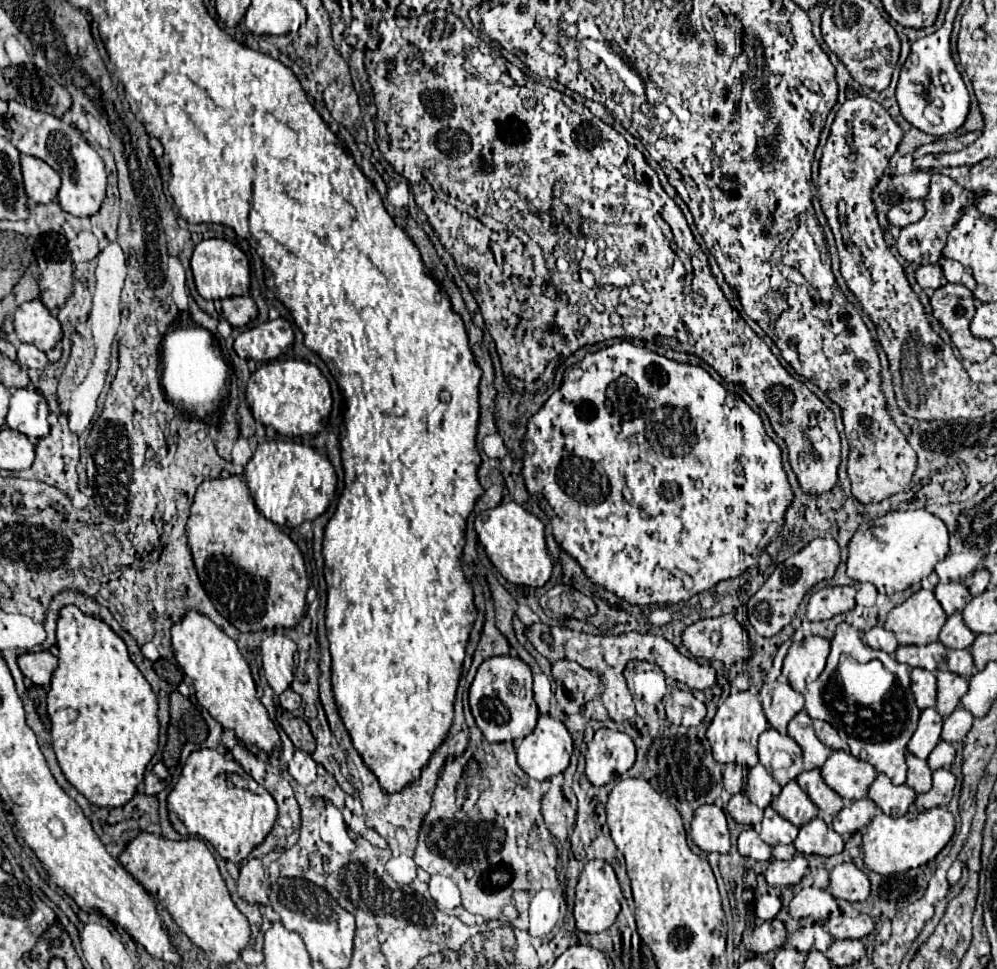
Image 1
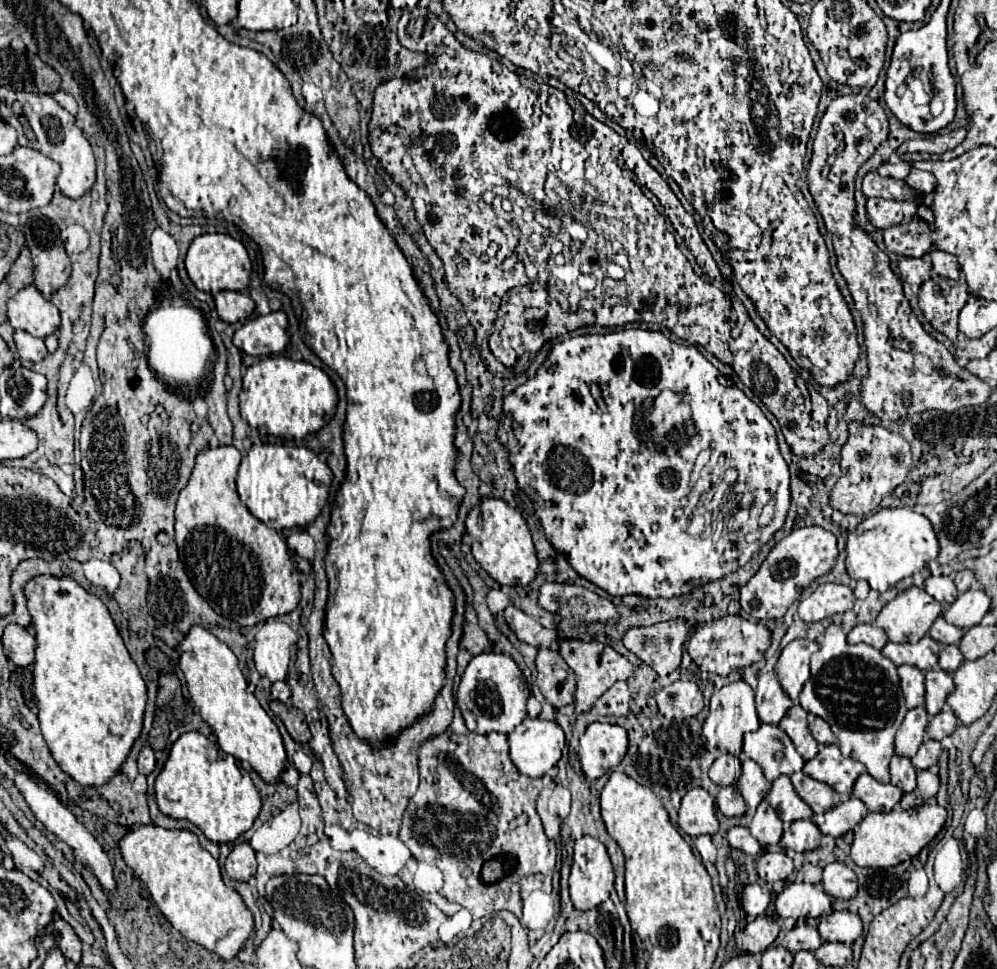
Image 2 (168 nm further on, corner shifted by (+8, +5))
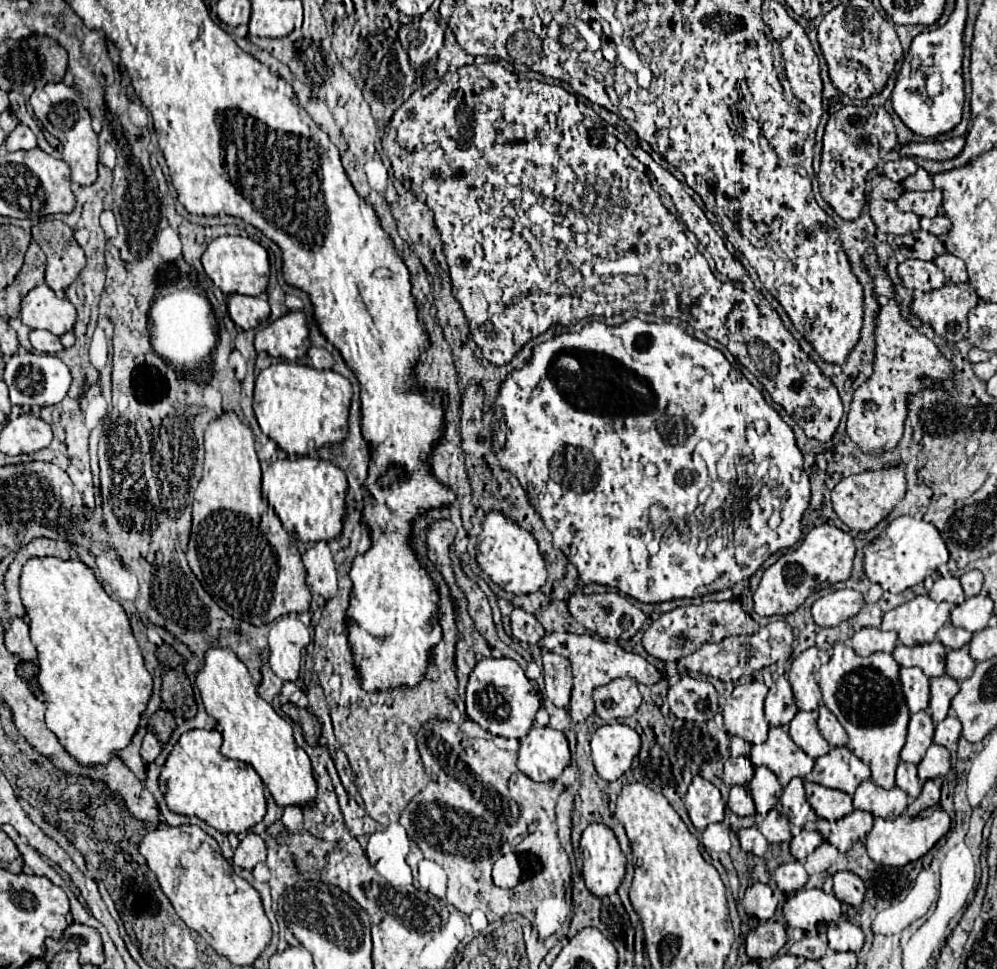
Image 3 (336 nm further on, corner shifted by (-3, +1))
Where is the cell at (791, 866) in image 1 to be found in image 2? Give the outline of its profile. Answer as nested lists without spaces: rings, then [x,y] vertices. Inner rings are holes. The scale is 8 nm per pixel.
[[[763,853],[757,861],[757,869],[761,879],[765,879],[767,883],[775,883],[787,881],[795,871],[795,865],[793,859],[785,853]]]

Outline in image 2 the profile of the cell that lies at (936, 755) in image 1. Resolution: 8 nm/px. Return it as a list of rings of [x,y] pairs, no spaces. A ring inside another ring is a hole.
[[[925,739],[917,751],[917,755],[911,759],[911,763],[915,765],[915,769],[931,769],[933,765],[937,765],[937,759],[941,755],[941,743],[935,739]]]

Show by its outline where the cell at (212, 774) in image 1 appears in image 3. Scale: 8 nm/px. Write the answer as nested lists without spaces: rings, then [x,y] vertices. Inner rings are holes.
[[[190,729],[180,735],[160,771],[160,789],[170,811],[194,815],[222,833],[242,835],[266,815],[264,783],[252,765],[226,759],[220,753],[222,735],[216,729]]]

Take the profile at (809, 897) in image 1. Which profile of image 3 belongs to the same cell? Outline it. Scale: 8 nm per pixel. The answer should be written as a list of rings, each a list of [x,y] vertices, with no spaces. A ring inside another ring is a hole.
[[[800,889],[784,905],[784,919],[790,927],[816,933],[822,923],[838,921],[840,901],[822,889]]]

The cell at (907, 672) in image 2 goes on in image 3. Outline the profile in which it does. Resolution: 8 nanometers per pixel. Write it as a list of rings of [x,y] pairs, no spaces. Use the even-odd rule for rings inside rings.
[[[900,667],[900,683],[910,713],[926,711],[930,701],[930,681],[918,667]]]

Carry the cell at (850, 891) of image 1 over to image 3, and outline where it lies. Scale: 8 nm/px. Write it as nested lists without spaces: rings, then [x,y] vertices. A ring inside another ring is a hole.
[[[840,871],[834,875],[834,895],[838,901],[848,903],[852,907],[860,907],[864,899],[864,891],[866,887],[858,875],[850,871]]]

